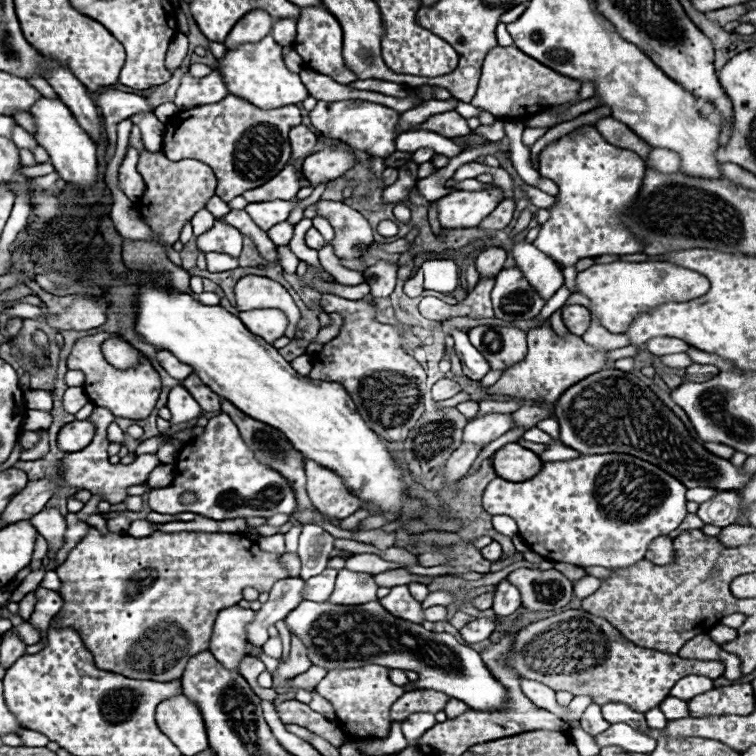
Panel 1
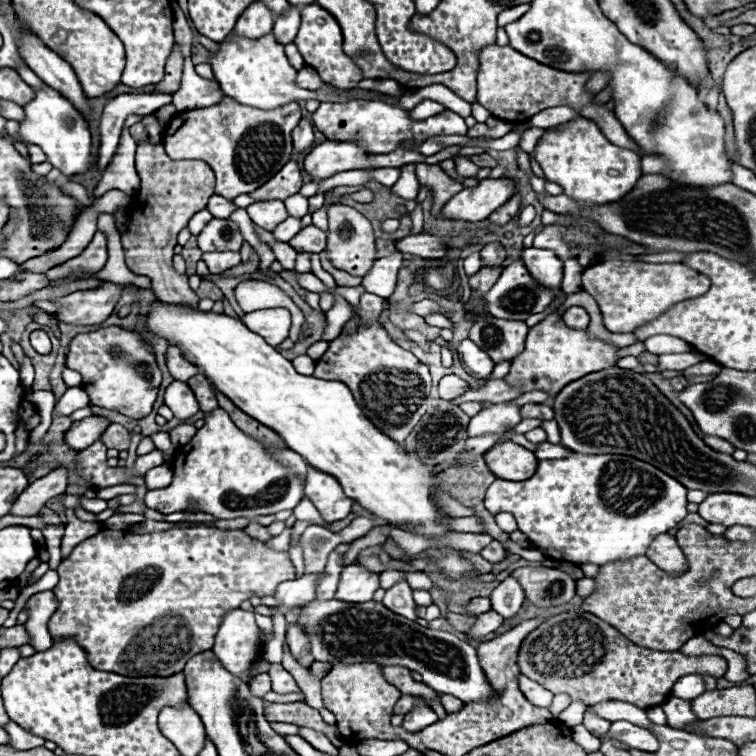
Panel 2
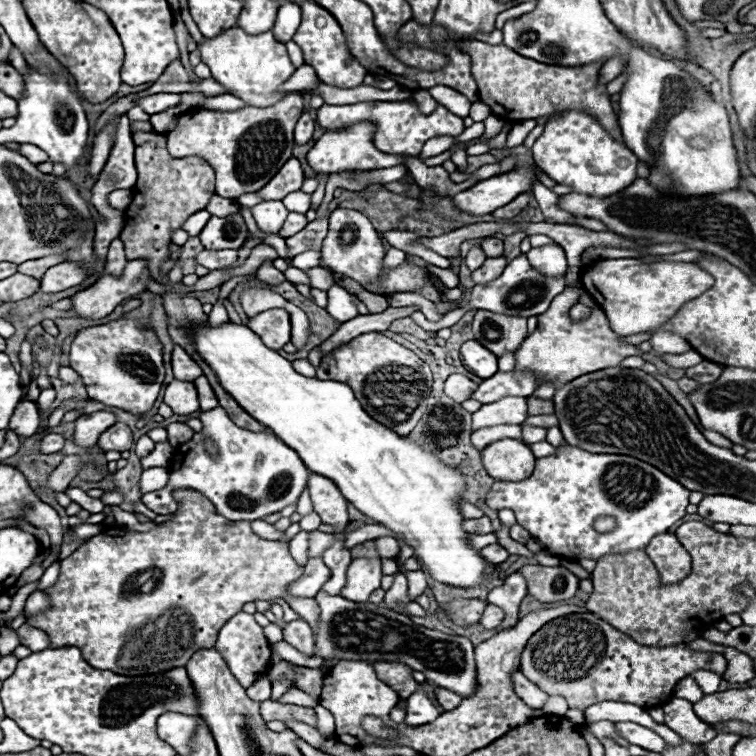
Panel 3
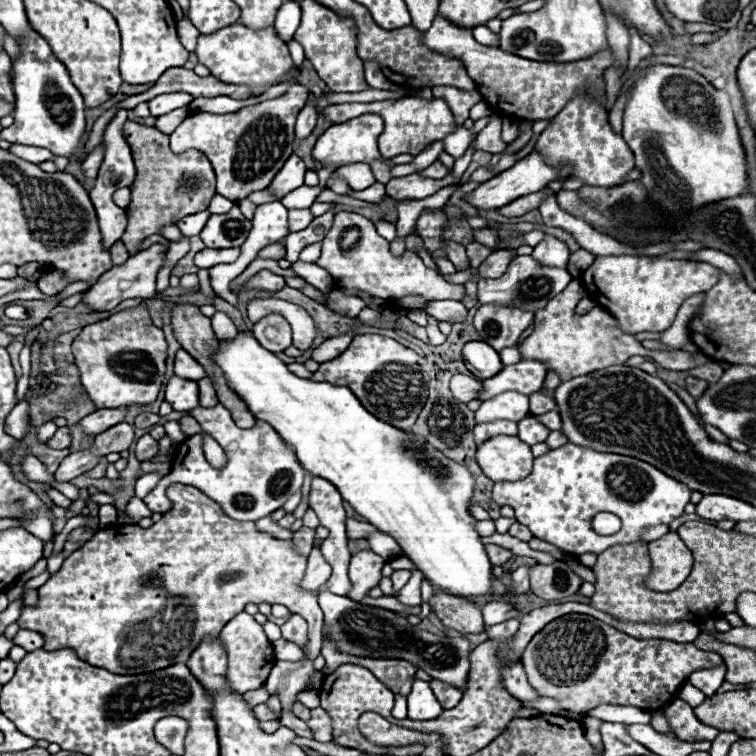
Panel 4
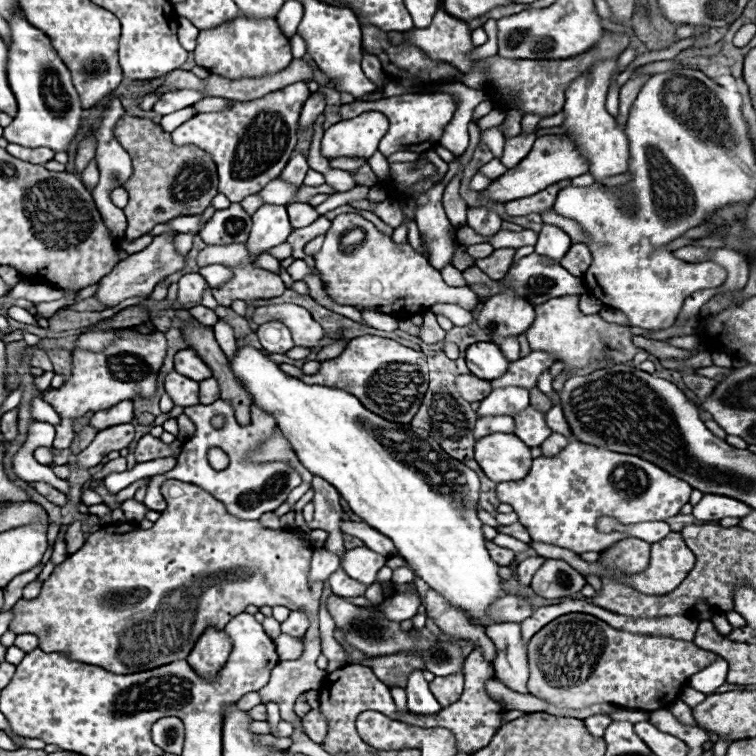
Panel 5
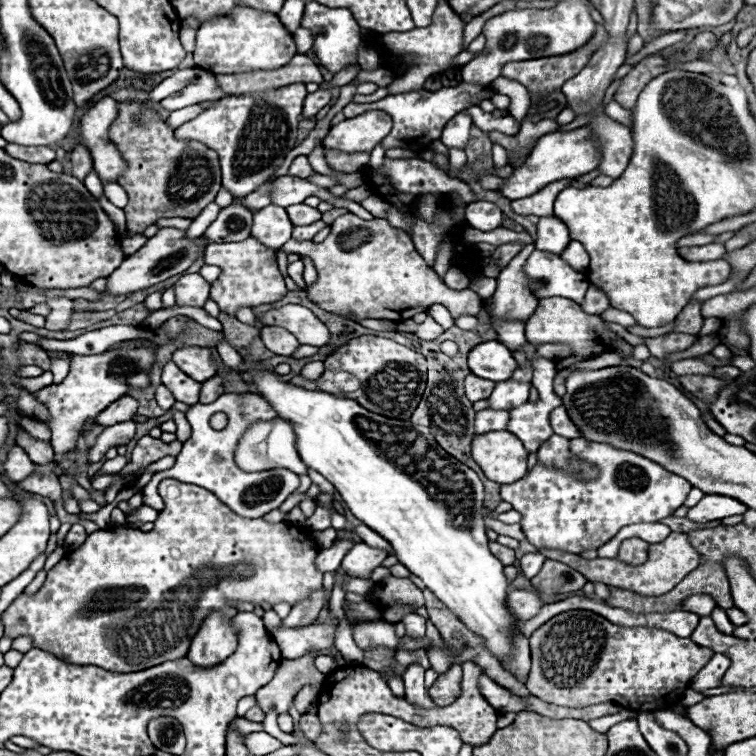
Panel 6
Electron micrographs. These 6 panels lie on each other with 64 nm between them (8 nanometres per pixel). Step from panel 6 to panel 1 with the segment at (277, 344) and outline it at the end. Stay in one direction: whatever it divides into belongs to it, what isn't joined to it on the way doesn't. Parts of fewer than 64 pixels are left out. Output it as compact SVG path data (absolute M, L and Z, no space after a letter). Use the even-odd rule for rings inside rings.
M248 310L248 312L240 312L238 318L244 322L244 326L266 338L266 342L274 342L276 338L284 336L284 330L286 330L286 316L280 312L280 310Z

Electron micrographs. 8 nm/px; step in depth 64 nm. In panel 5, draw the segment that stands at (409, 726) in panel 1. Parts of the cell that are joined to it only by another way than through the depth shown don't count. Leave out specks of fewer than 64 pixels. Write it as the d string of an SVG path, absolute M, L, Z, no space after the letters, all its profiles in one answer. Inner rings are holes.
M414 670L408 678L408 710L412 714L436 714L442 706L432 696L428 682L422 676L422 670Z

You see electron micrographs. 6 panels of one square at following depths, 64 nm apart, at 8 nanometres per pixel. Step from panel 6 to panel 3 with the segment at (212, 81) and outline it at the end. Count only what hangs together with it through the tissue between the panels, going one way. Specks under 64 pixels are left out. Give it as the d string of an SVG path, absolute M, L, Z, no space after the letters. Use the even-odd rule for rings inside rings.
M152 94L152 96L136 100L134 106L140 106L148 114L158 114L168 108L174 108L178 104L178 100L180 100L178 94Z

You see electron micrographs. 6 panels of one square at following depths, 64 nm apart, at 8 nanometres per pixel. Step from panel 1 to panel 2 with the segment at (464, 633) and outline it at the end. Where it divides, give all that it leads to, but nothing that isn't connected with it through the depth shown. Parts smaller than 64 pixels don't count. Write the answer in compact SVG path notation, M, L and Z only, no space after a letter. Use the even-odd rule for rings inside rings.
M494 610L484 612L484 614L480 614L480 616L476 618L474 626L466 632L466 636L468 636L468 638L482 638L482 636L494 632L494 630L502 624L502 620L504 620L504 618L502 618L500 614L496 614Z

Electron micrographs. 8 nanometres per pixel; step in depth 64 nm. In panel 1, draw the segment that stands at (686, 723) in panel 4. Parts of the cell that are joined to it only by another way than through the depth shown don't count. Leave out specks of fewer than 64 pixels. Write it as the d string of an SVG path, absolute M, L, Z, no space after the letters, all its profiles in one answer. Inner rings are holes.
M668 696L662 704L660 704L660 710L664 712L664 716L668 720L678 720L678 718L686 718L690 712L688 712L688 704L684 700L678 700L678 698L672 698Z

